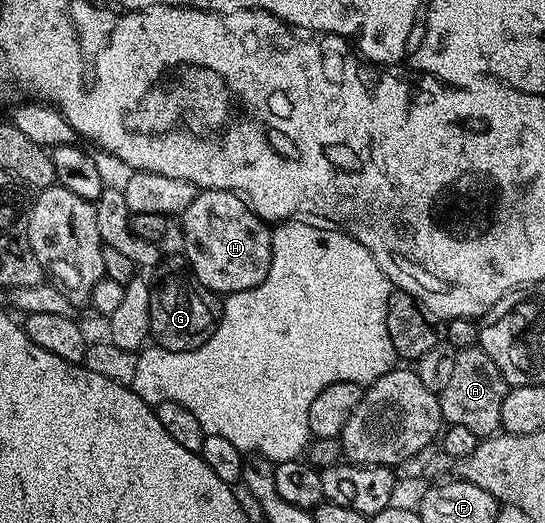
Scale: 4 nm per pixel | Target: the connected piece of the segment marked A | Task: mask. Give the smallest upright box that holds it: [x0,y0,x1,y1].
[440,348,507,438]

